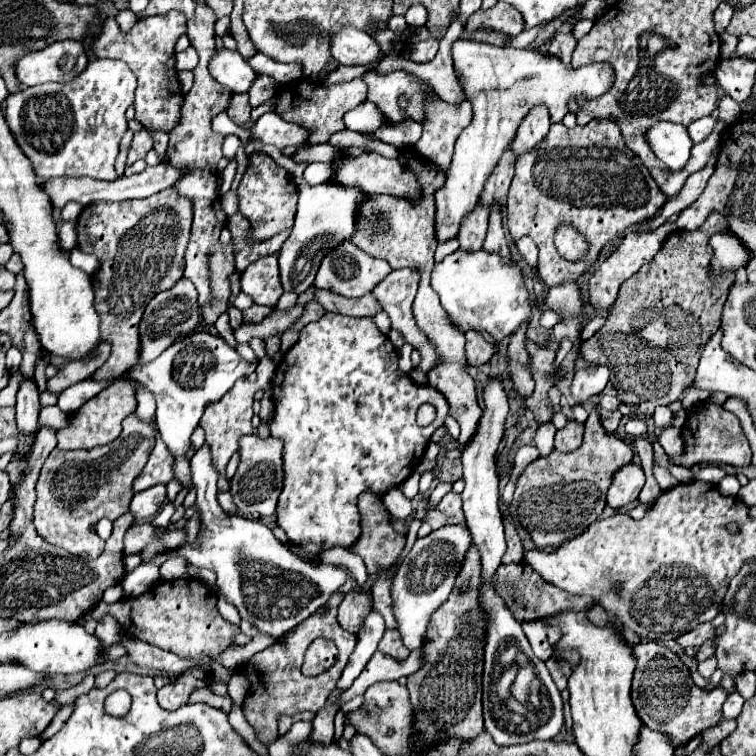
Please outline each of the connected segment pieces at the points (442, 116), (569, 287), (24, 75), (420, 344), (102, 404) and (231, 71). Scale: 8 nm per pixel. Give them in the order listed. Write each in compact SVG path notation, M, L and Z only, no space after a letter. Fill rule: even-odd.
M431 95L425 103L425 111L427 121L423 123L423 135L415 147L427 161L433 161L443 175L447 175L453 145L473 117L471 101L463 101L461 107L453 107L441 101L437 95Z
M575 281L557 285L547 293L545 301L555 313L563 315L563 321L553 327L553 339L561 343L563 337L569 337L575 347L579 347L579 333L581 333L581 315L583 315L583 303L579 295L579 287Z
M59 41L41 51L27 53L15 63L15 75L25 87L47 81L71 81L87 65L81 41Z
M399 269L399 271L391 271L389 277L385 277L373 291L373 295L377 297L377 301L381 303L383 311L391 317L391 327L397 329L405 343L409 343L415 351L419 351L421 355L421 361L415 369L423 371L423 373L429 373L429 369L433 365L439 363L439 355L435 353L435 345L431 345L431 341L427 341L427 337L423 337L423 331L417 329L415 325L415 319L413 319L413 313L411 313L411 301L415 299L415 293L417 293L417 287L419 287L419 271L417 269Z
M115 381L111 387L83 403L83 407L69 417L69 425L57 431L59 449L91 449L115 441L121 435L121 421L135 413L135 405L135 387L129 381Z
M215 49L209 61L209 73L215 81L233 93L247 93L257 77L241 53L229 49Z

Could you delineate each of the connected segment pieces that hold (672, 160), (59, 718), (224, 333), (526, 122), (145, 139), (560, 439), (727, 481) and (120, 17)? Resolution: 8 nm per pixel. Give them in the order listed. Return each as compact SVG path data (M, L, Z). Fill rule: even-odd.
M655 123L647 139L651 143L651 149L655 155L669 167L669 169L683 169L691 155L693 141L687 133L687 127L677 125L677 123Z
M74 703L69 704L62 708L53 718L51 723L47 726L47 728L41 733L39 739L41 741L45 741L55 735L65 724L67 719L73 712Z
M225 312L219 316L217 321L214 324L214 327L218 333L218 335L223 338L227 344L231 347L236 347L235 337L233 335L233 329L229 323L229 315L228 312Z
M535 105L531 113L527 113L527 119L523 119L523 125L519 125L515 141L513 141L513 153L521 155L531 151L537 143L543 141L543 137L549 131L549 109L545 105Z
M137 131L133 135L131 147L129 147L129 157L127 165L133 165L137 159L145 159L145 155L153 149L153 137L147 131Z
M569 421L563 429L557 431L555 449L563 451L563 453L571 453L571 451L579 449L581 441L583 441L583 425L579 425L577 421Z
M727 475L727 477L723 477L721 479L721 483L719 483L719 491L723 493L723 495L737 495L739 493L739 481L737 481L737 477L735 475Z
M125 9L125 11L119 11L117 13L117 23L121 25L123 31L129 31L135 21L137 21L137 15L131 9Z

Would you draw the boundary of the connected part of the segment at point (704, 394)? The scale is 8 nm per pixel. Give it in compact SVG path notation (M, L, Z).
M691 385L691 387L687 389L687 393L683 395L683 399L681 399L681 405L683 405L683 409L689 409L689 407L695 405L697 401L705 401L709 395L711 395L709 391L701 391L701 389L697 389L695 385Z

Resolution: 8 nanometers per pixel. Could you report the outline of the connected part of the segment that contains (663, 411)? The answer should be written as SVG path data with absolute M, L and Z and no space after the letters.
M659 406L652 416L654 425L658 428L666 428L672 425L674 414L668 406Z

